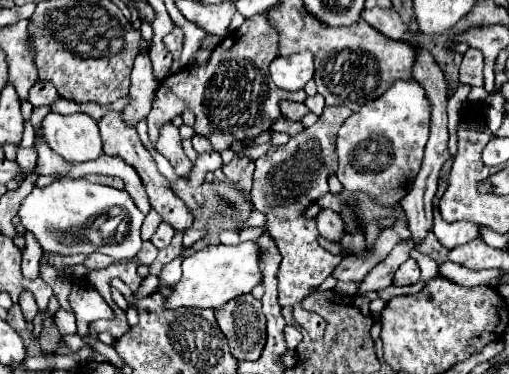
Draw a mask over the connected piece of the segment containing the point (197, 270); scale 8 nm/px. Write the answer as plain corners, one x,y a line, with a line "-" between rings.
245,241
235,247
227,247
227,245
203,247
201,251
197,251
195,255
191,255
183,261
183,277
175,285
173,295
167,297
165,307
171,307
171,309
177,309
177,307
217,309
239,295
251,293
251,289
263,281
259,259
261,259
261,251
259,251
257,241

